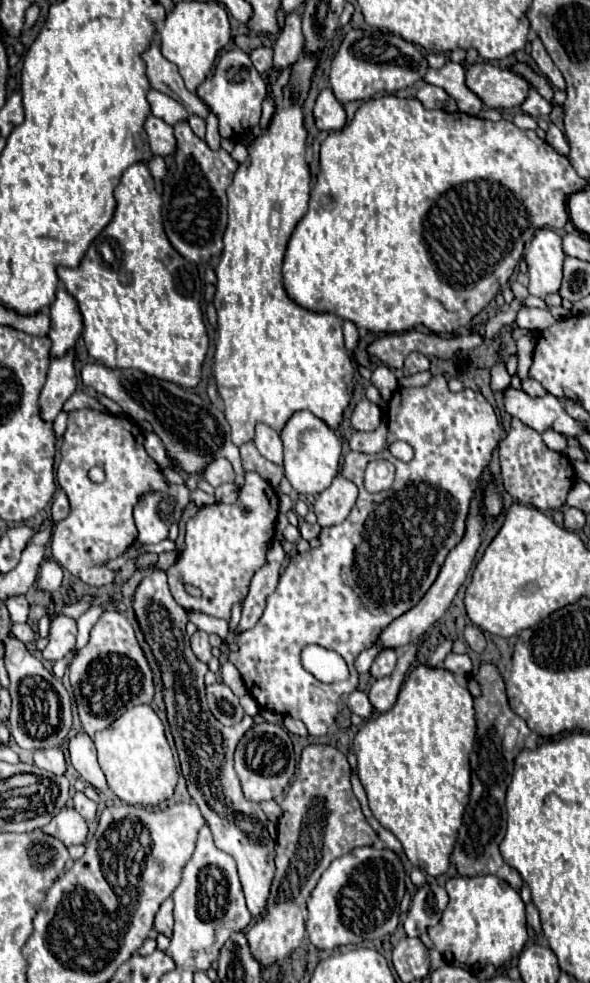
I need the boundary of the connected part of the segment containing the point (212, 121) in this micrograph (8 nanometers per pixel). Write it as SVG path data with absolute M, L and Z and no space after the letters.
M209 112L209 120L207 120L207 136L205 142L211 150L219 150L221 148L221 136L217 132L217 118Z

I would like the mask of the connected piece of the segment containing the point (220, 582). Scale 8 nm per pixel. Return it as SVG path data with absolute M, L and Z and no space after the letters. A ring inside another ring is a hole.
M247 472L235 504L215 502L203 506L187 522L185 550L167 570L171 594L187 612L195 610L213 618L229 620L233 604L245 598L249 580L253 572L265 564L265 548L275 534L273 522L277 518L279 498L277 492L269 490L273 490L269 482L255 472ZM187 588L195 588L195 594Z

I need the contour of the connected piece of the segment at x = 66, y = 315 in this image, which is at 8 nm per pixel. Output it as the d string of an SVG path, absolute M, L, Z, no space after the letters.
M59 284L57 288L57 298L49 308L49 316L51 316L49 338L53 342L51 358L61 358L75 346L77 338L83 332L83 322L77 302L73 296L65 292L63 284Z

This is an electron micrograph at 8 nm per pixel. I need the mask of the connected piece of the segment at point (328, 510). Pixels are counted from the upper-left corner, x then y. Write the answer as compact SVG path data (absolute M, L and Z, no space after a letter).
M335 476L333 484L315 496L315 514L321 528L341 524L357 500L357 486L343 476Z

